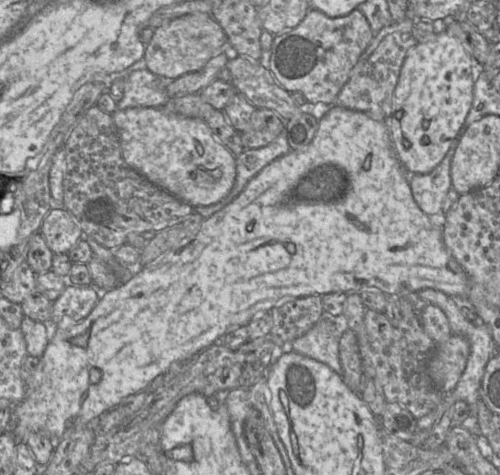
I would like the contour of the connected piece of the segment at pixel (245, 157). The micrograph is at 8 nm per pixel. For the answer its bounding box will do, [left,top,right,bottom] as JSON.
[217,129,290,206]

